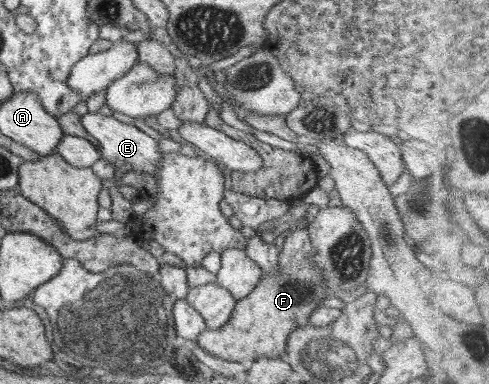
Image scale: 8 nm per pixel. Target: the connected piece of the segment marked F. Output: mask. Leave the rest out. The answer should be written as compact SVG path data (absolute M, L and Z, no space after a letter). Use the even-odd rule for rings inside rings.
M298 226L295 232L290 232L285 238L279 251L280 269L272 274L264 274L246 297L237 300L232 317L219 330L206 327L200 332L196 341L202 349L228 361L241 362L243 359L257 361L262 357L266 357L266 359L284 358L289 335L296 328L308 324L308 318L312 315L313 310L321 305L322 299L326 295L331 293L326 286L323 271L311 260L311 257L316 254L316 249L311 247L312 241L307 227Z

